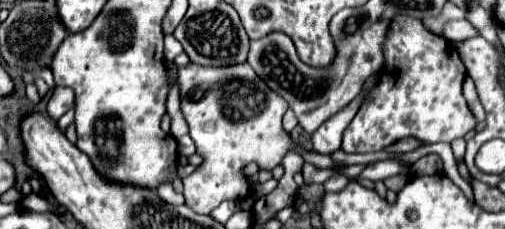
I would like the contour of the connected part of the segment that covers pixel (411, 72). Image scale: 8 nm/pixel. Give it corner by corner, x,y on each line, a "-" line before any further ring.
399,16
389,28
385,56
387,62
377,90
365,98
343,134
341,148
345,152
381,150
407,136
415,136
427,144
453,142
475,130
477,120
471,110
461,110
465,102
461,94
465,66
451,42
427,32
417,18

